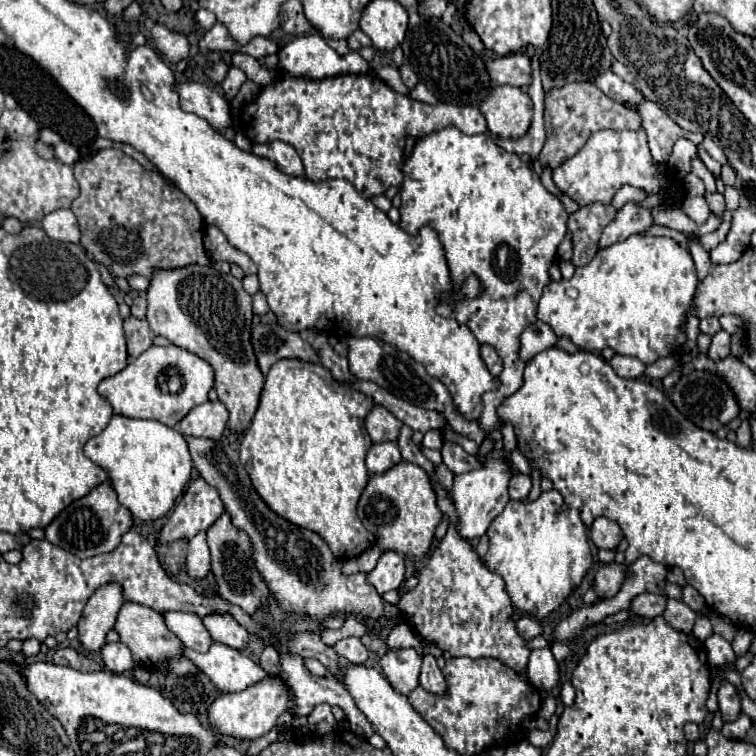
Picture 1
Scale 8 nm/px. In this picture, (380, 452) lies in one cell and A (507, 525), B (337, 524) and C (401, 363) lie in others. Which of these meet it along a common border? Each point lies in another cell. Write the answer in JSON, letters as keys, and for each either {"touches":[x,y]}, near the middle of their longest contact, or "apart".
{"A":"apart","B":{"touches":[365,458]},"C":"apart"}

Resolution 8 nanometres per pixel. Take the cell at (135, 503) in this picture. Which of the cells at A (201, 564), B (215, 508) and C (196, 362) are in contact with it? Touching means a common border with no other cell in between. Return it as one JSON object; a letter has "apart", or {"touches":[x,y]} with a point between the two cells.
{"A":"apart","B":{"touches":[182,493]},"C":{"touches":[147,419]}}

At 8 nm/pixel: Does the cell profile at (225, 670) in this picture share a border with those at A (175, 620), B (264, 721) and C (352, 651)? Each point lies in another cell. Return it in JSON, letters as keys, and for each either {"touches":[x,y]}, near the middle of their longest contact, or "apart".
{"A":{"touches":[198,651]},"B":{"touches":[246,687]},"C":"apart"}

